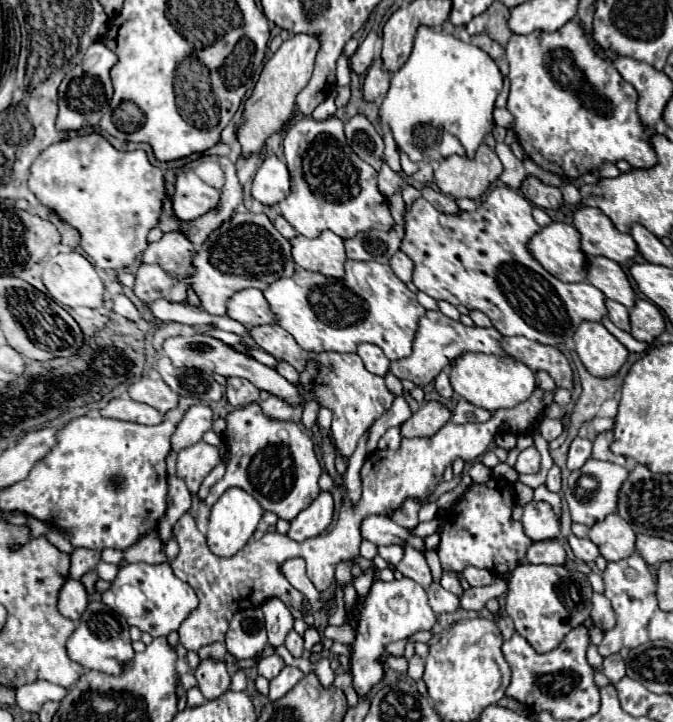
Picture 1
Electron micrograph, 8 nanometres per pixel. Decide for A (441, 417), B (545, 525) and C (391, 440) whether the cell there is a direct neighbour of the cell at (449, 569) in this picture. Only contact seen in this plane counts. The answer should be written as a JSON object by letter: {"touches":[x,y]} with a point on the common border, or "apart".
{"A":"apart","B":{"touches":[525,532]},"C":"apart"}

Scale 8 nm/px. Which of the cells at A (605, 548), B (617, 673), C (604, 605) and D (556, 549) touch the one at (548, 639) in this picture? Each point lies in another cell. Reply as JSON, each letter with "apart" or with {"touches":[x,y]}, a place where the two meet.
{"A":"apart","B":"apart","C":{"touches":[591,603]},"D":{"touches":[542,563]}}

